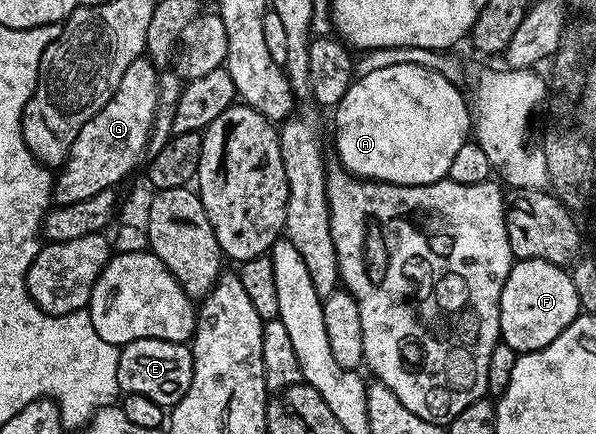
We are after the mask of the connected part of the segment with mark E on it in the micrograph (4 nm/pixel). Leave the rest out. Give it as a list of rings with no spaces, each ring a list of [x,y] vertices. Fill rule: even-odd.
[[[159,339],[132,341],[118,351],[118,390],[140,393],[140,397],[148,397],[164,409],[173,409],[192,385],[193,368],[194,352],[187,344]]]

